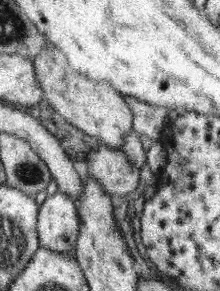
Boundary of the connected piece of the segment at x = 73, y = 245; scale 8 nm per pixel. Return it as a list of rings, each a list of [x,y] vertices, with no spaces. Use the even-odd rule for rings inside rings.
[[[58,190],[39,209],[41,246],[61,253],[75,252],[82,232],[81,222],[76,201]]]

